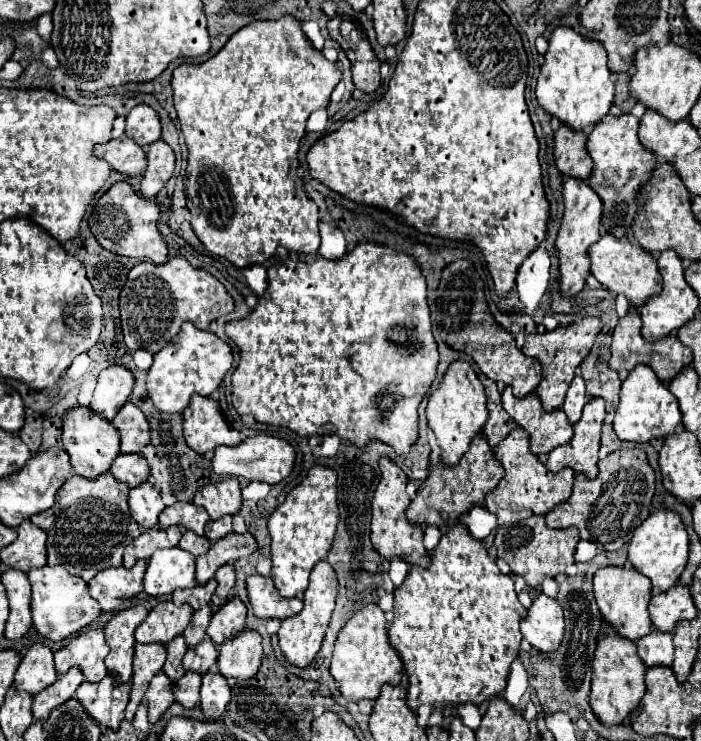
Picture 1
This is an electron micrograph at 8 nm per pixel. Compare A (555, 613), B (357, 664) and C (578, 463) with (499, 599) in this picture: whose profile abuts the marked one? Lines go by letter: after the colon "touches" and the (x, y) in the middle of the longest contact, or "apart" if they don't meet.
A: touches (520, 623)
B: touches (394, 649)
C: apart

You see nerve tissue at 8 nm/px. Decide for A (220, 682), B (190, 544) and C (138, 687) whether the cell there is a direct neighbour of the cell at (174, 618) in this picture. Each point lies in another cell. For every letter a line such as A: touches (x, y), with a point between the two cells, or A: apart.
A: apart
B: apart
C: touches (151, 643)

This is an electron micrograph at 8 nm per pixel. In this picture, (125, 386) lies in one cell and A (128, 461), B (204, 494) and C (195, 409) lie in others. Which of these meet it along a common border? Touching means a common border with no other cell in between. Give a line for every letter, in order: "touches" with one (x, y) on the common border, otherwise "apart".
A: apart
B: apart
C: apart

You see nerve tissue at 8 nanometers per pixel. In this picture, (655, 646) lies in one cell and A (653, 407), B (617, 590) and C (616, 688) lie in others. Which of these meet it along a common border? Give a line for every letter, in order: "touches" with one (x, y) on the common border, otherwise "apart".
A: apart
B: touches (645, 636)
C: touches (639, 656)

